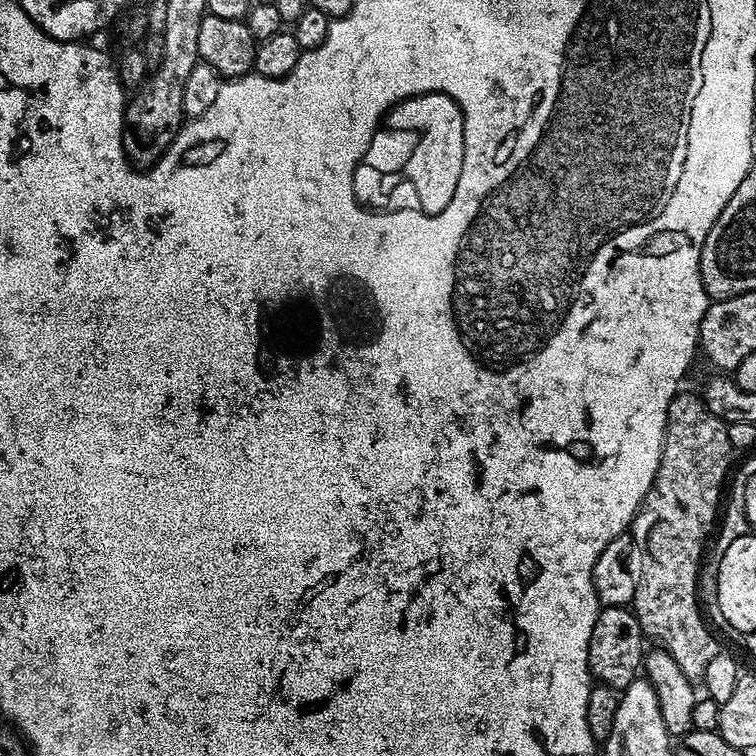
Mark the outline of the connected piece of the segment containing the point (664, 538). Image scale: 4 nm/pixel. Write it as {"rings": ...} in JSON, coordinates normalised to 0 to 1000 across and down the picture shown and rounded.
{"rings":[[[909,516],[896,519],[886,532],[884,562],[878,574],[878,594],[870,627],[865,632],[862,647],[847,665],[833,700],[840,729],[847,729],[848,746],[833,803],[841,811],[853,843],[858,848],[868,847],[862,849],[882,860],[910,899],[926,902],[931,898],[939,870],[947,868],[950,853],[940,833],[931,827],[931,815],[921,795],[921,766],[926,762],[926,734],[931,730],[931,713],[935,712],[937,702],[943,702],[950,688],[947,671],[952,667],[952,644],[963,630],[971,594],[963,578],[963,562],[931,536],[922,520],[919,524]]]}

